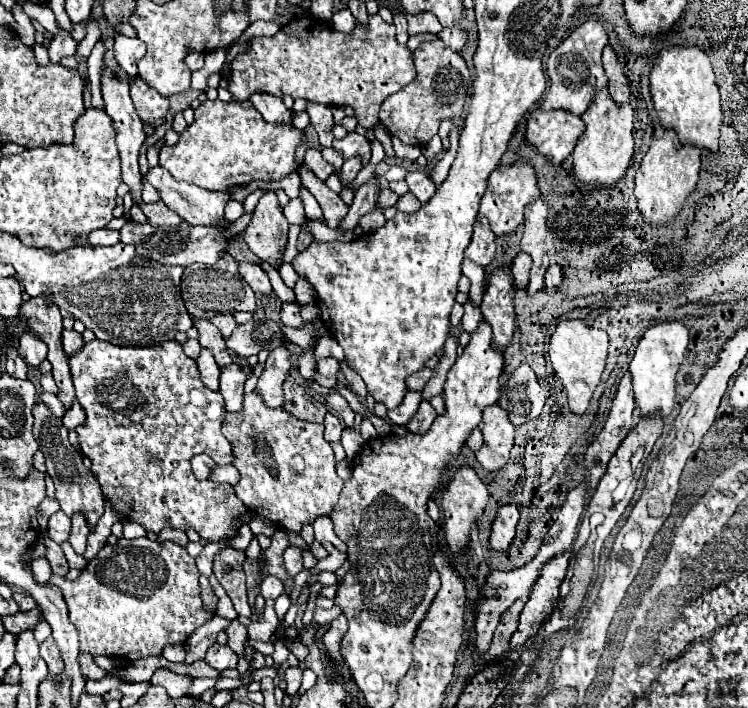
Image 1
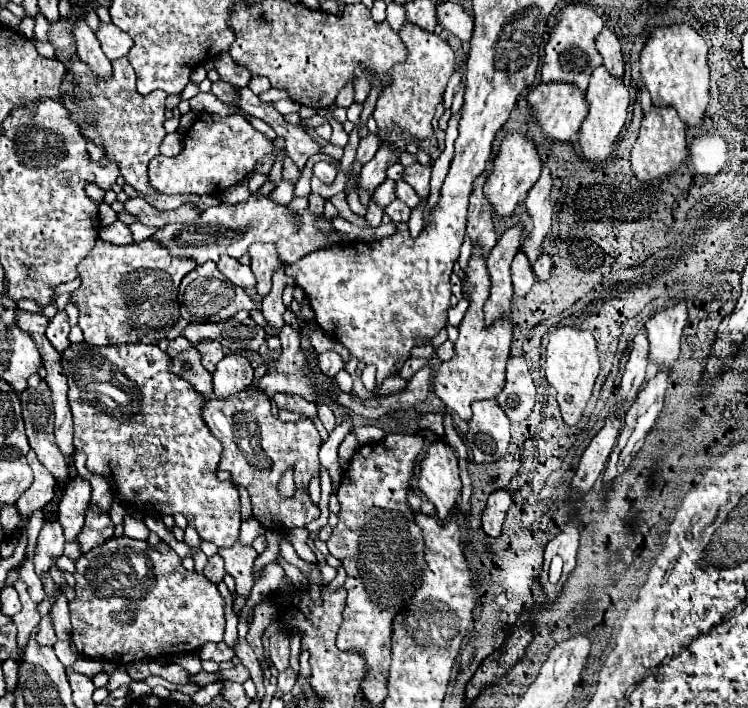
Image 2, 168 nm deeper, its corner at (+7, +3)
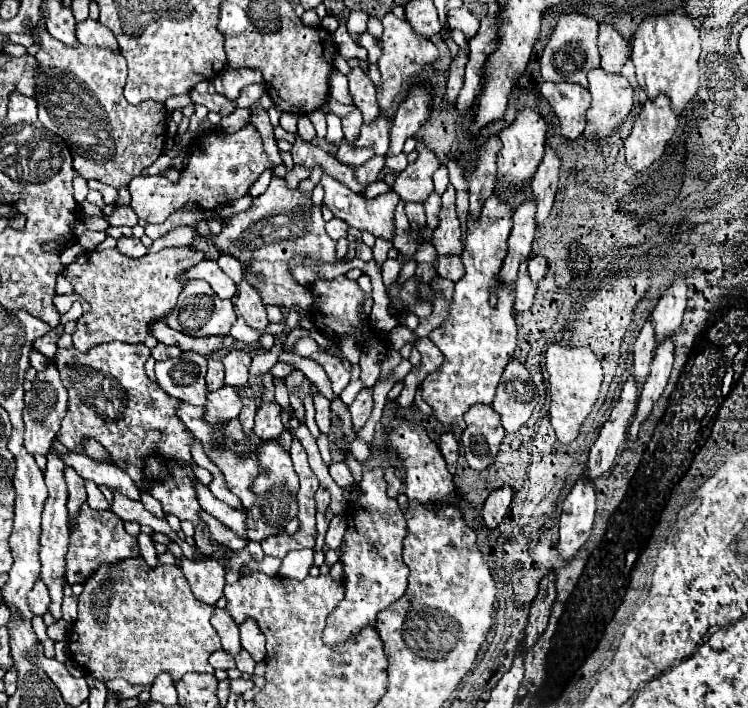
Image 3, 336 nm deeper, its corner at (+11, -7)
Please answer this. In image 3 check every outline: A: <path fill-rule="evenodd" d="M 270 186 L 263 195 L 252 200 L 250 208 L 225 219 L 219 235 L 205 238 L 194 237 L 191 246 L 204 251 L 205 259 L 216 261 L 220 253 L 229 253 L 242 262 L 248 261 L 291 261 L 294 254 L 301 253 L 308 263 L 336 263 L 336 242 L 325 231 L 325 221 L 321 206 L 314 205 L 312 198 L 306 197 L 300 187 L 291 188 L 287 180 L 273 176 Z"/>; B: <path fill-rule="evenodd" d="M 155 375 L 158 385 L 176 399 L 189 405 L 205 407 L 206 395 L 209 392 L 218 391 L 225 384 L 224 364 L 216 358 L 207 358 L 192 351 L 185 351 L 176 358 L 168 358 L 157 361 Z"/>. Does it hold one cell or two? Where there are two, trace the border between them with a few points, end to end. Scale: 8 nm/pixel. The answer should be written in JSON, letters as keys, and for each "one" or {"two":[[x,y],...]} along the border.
{"A":"one","B":{"two":[[207,358],[204,380],[209,391]]}}

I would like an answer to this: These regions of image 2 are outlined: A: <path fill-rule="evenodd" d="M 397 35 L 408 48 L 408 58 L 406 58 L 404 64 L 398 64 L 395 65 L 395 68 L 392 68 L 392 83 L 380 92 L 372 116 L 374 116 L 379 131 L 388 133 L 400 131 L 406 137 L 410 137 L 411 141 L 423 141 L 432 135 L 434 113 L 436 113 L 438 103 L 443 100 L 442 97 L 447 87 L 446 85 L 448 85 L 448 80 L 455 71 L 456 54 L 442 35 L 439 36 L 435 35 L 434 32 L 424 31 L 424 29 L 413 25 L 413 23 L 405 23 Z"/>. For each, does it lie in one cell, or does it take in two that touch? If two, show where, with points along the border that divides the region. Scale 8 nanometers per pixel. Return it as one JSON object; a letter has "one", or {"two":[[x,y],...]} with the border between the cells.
{"A":"one"}

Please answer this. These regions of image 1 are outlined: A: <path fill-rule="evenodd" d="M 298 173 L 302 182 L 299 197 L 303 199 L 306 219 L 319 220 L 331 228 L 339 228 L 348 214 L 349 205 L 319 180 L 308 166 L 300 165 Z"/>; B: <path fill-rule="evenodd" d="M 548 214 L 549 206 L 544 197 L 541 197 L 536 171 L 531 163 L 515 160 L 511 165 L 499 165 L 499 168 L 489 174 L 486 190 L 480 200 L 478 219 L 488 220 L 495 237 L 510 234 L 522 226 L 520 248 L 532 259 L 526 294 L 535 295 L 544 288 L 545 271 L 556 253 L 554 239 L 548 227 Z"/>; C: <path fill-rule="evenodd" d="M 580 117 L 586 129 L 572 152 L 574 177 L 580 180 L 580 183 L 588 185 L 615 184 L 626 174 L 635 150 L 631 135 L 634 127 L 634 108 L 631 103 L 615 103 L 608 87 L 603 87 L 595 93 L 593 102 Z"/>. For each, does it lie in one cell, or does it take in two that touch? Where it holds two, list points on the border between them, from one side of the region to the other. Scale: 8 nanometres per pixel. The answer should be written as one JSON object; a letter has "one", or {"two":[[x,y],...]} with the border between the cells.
{"A":{"two":[[302,187],[314,198],[326,222]]},"B":{"two":[[540,197],[531,202],[523,211],[522,226]]},"C":"one"}

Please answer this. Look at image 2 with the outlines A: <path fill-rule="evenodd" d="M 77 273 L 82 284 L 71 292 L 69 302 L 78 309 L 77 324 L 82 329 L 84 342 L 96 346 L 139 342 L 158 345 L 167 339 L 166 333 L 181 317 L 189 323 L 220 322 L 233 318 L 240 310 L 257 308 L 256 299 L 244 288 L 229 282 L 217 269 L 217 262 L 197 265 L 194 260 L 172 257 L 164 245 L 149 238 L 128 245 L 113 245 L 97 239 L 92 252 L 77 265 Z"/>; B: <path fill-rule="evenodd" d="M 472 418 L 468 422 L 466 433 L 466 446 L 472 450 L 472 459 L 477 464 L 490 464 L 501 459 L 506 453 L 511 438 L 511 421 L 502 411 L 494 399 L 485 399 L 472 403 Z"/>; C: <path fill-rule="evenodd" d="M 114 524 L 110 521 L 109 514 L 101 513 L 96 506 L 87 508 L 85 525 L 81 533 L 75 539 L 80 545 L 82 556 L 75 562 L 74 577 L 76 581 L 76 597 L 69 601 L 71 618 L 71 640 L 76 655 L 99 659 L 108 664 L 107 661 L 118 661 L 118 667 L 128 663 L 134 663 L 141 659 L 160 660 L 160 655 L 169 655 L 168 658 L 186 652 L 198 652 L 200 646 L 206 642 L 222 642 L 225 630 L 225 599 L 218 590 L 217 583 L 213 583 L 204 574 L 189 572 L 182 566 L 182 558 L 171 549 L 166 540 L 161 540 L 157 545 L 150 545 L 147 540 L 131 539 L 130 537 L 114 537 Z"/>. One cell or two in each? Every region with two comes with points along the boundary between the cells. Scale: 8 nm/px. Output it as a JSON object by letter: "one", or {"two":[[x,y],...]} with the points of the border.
{"A":{"two":[[197,266],[179,282],[176,299],[181,316]]},"B":"one","C":{"two":[[113,536],[100,544],[94,545],[82,554]]}}

